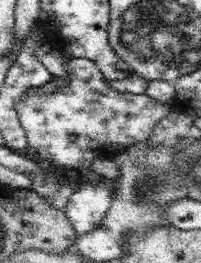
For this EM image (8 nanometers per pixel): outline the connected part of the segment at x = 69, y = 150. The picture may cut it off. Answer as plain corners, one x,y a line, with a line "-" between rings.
69,58
68,66
66,80
52,77
56,87
52,94
25,92
16,103
27,136
28,154
37,162
43,160
62,172
77,174
95,159
113,160
129,145
149,139
155,125
173,109
171,103
159,103
145,93
133,95
109,87
97,64
90,59

